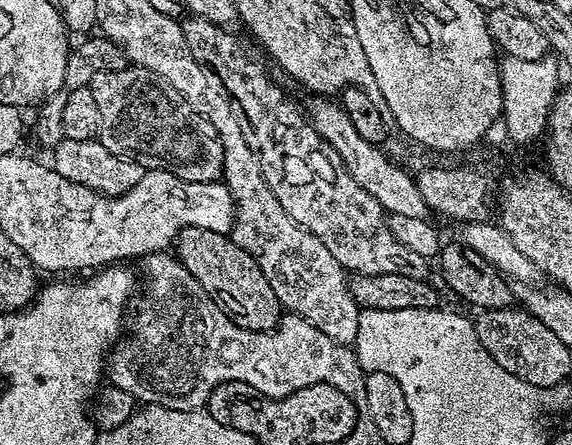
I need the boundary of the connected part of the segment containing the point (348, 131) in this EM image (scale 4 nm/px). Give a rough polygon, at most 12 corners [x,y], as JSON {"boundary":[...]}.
{"boundary":[[316,100],[313,128],[388,214],[429,217],[415,177],[362,140],[343,106]]}

